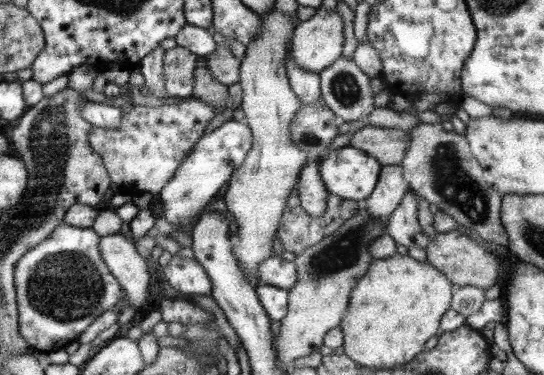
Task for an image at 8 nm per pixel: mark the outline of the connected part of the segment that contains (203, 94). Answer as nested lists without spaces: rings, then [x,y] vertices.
[[[203,56],[196,59],[196,68],[194,71],[194,88],[192,97],[200,98],[208,102],[209,105],[216,105],[216,111],[223,112],[226,109],[226,101],[229,97],[229,87],[219,83],[209,73],[208,67]]]

